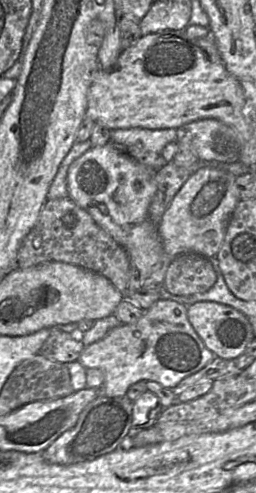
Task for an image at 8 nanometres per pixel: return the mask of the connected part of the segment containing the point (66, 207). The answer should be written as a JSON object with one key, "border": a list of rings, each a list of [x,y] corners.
{"border":[[[70,197],[45,202],[36,224],[18,250],[19,269],[27,269],[50,261],[73,264],[98,273],[110,280],[122,294],[127,291],[130,268],[126,251]]]}

